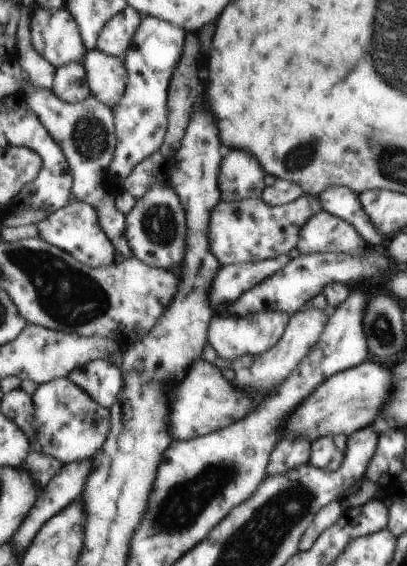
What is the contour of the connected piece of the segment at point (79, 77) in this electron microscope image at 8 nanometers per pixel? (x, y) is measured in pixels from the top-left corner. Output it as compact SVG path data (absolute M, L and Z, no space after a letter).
M70 62L68 65L58 66L55 68L51 91L69 104L83 102L90 94L86 76L82 63Z

